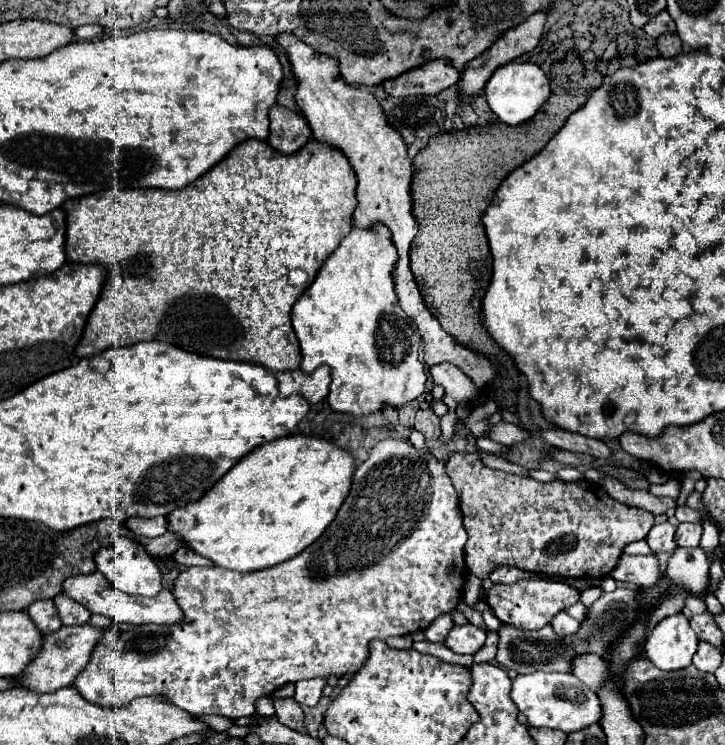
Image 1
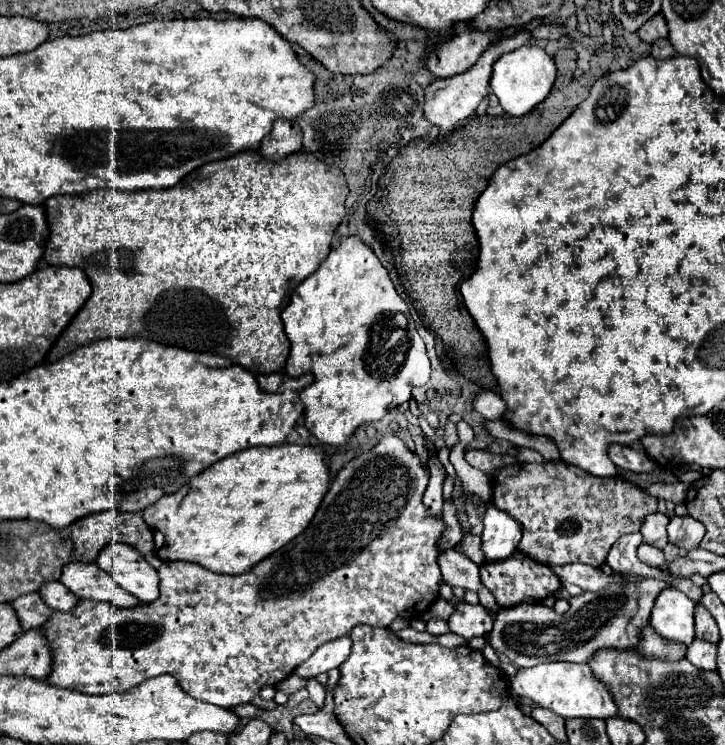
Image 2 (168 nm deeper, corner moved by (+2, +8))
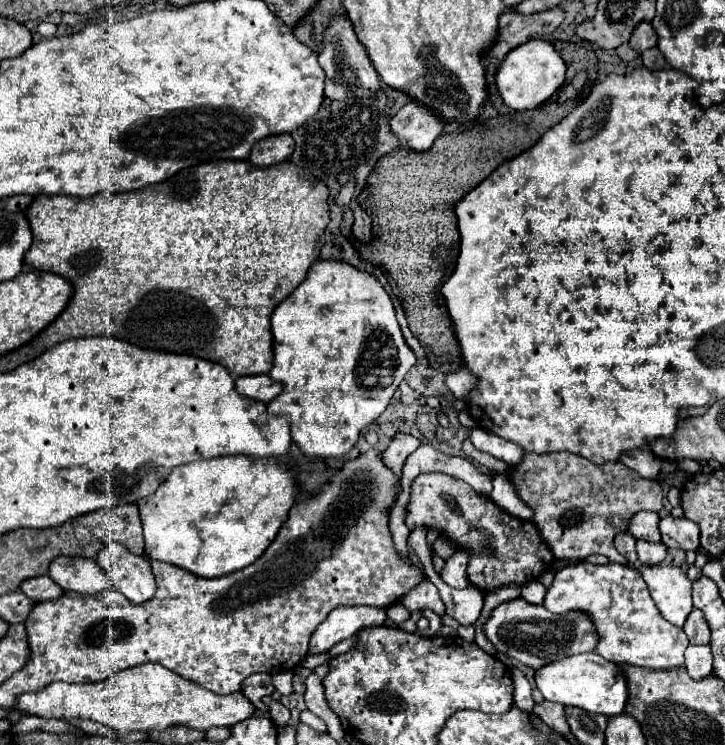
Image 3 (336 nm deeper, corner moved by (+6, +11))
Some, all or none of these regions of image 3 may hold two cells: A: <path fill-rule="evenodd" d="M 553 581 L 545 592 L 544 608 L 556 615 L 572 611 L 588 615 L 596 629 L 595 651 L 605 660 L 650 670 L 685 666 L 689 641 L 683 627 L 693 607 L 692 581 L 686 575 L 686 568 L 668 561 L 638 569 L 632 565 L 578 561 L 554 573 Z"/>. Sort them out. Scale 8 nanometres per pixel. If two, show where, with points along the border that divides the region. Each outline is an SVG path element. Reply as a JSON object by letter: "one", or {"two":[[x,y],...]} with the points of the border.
{"A":{"two":[[638,569],[637,571],[647,586],[649,595],[659,613],[671,623],[682,627]]}}

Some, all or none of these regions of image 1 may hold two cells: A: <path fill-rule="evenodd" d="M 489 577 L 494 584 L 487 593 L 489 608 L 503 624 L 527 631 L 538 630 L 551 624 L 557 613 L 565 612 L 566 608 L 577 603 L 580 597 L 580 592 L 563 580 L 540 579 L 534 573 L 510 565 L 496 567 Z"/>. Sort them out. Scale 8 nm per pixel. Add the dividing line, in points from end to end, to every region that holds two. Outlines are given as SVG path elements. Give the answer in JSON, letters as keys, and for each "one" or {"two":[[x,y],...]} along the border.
{"A":{"two":[[539,579],[527,577],[515,582],[494,584]]}}

